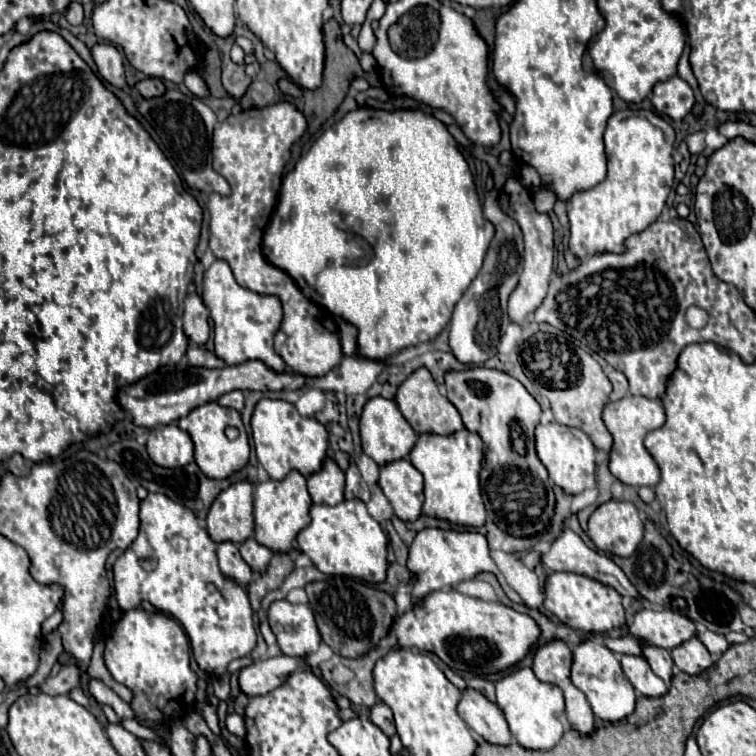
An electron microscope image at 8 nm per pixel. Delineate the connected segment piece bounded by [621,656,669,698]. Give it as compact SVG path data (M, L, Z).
M623 656L621 666L623 666L625 676L629 678L629 682L635 686L635 690L641 696L657 698L657 696L663 696L669 690L667 684L657 674L653 674L653 670L649 668L649 664L647 664L645 658Z

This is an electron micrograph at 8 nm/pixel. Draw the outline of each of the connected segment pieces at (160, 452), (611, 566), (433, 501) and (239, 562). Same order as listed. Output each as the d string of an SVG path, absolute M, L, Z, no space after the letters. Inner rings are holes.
M175 424L157 426L147 438L149 458L161 468L179 468L193 462L193 440Z
M565 530L551 546L551 550L547 554L543 554L543 566L547 572L575 572L575 574L583 574L583 576L589 576L605 586L611 586L615 588L621 596L629 596L633 600L639 600L639 602L645 602L641 600L641 596L637 596L637 588L633 588L631 580L625 576L625 572L609 558L609 556L603 556L595 550L591 550L573 530Z
M467 430L455 432L453 436L421 434L409 454L409 462L425 478L425 516L447 520L457 526L479 528L485 524L485 506L479 488L483 442L477 434L471 434Z
M221 542L217 546L217 558L219 558L219 568L225 578L233 580L237 586L247 588L249 582L255 578L253 570L245 564L245 560L239 554L239 548L231 542Z

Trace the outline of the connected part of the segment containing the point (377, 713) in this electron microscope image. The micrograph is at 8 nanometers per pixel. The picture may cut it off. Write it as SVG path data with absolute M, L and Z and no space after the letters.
M379 702L377 706L371 708L371 722L381 728L389 738L395 734L395 722L393 722L393 712L389 706Z

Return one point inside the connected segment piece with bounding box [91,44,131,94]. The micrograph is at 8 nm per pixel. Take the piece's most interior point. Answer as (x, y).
(109, 60)

